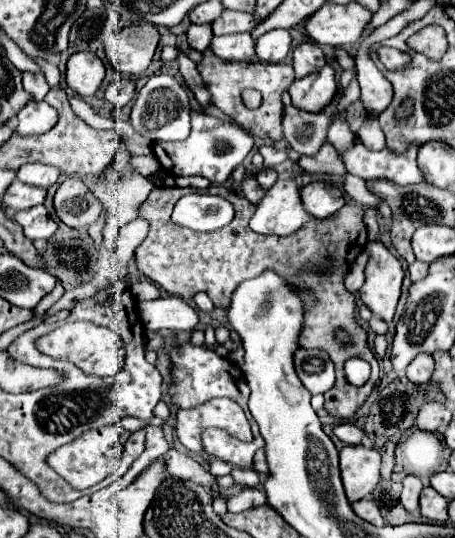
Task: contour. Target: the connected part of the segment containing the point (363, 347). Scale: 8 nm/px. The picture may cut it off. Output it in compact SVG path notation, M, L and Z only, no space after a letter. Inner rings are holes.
M211 185L205 190L212 195L220 195L234 205L236 217L230 225L216 229L212 233L188 231L188 227L180 227L170 221L170 213L176 201L190 193L190 187L154 187L148 199L140 205L138 217L150 223L150 231L146 241L142 241L136 249L136 265L138 271L150 277L154 283L164 287L170 295L176 295L184 301L192 301L196 293L204 291L216 307L228 307L232 299L232 291L252 277L262 275L266 269L276 271L284 277L292 287L310 291L316 297L316 305L304 313L304 327L300 333L300 347L306 349L324 349L336 365L338 379L330 391L324 393L324 409L328 415L338 419L352 417L362 403L370 397L372 389L378 381L378 361L376 353L368 343L368 333L356 319L356 297L344 287L344 279L350 273L352 263L364 251L368 241L364 227L364 207L360 205L344 205L334 217L328 219L310 219L304 227L288 237L272 237L260 235L250 229L250 219L256 211L256 205L248 203L248 199L240 197L232 189ZM306 269L306 279L300 279L300 273ZM342 327L352 335L354 345L344 349L334 339L334 329ZM352 357L366 359L372 365L372 375L362 387L354 387L346 381L344 363Z

